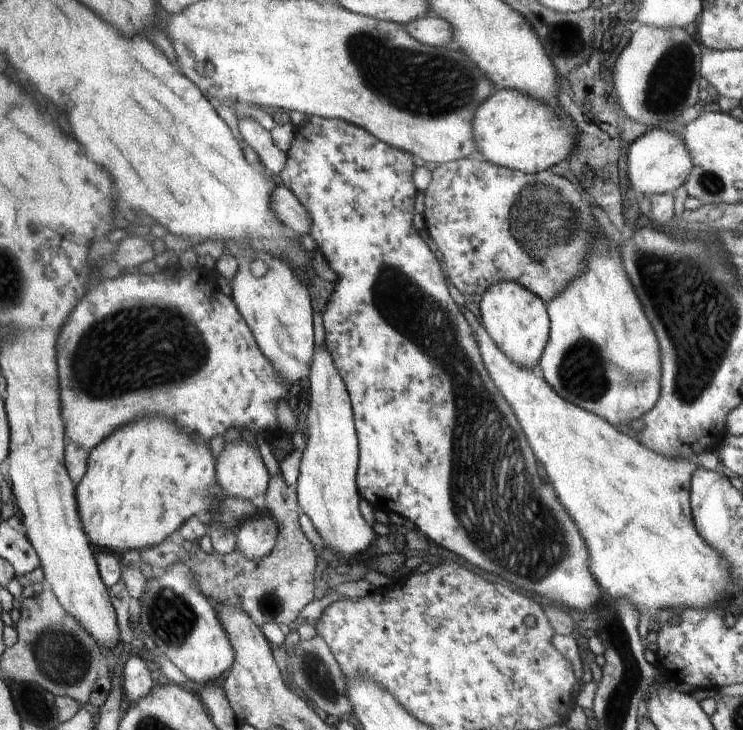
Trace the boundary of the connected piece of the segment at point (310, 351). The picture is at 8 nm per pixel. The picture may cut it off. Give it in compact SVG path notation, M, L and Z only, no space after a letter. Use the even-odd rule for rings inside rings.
M242 251L237 254L239 262L239 270L231 284L232 297L237 309L240 310L245 320L249 322L250 329L253 330L254 337L257 338L257 344L261 352L272 362L273 368L276 369L277 376L282 381L290 383L309 378L313 368L314 357L314 324L312 324L312 304L310 304L310 296L308 290L298 282L298 278L294 276L294 272L290 270L292 266L286 261L269 256L262 251ZM256 259L262 260L268 266L266 274L262 278L256 278L251 274L250 265Z

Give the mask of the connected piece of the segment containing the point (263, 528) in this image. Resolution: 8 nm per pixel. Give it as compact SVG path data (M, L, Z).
M262 505L260 513L251 515L237 528L237 549L246 557L263 559L276 547L279 532L275 515Z

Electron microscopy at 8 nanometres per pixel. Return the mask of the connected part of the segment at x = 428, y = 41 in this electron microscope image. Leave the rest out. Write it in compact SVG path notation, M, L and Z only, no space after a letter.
M426 14L421 19L403 25L409 36L416 38L422 45L448 46L453 44L453 29L451 25L437 15Z

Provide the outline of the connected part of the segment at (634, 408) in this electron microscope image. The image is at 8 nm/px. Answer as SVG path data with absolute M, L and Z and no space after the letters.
M604 231L596 232L593 236L593 255L589 256L588 267L565 291L546 302L550 322L549 338L540 356L538 370L554 390L571 404L608 420L609 424L628 425L630 420L640 419L652 411L661 399L661 350L656 332L652 330L653 324L646 318L640 304L641 298L637 296L637 290L626 273L621 250L611 243Z

